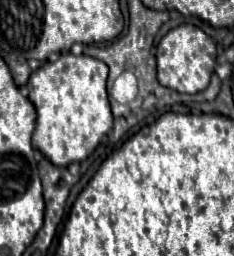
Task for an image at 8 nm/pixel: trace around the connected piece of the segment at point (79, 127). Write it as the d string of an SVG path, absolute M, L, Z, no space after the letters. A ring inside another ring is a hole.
M62 54L54 62L30 74L28 98L34 104L38 118L32 134L32 146L38 148L54 166L66 168L72 162L88 158L102 136L112 130L112 110L106 92L108 66L92 56Z

